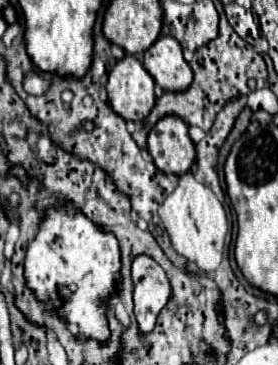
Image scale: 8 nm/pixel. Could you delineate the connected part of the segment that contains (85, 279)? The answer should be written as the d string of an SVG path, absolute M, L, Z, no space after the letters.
M69 202L57 210L47 212L35 240L27 248L25 258L25 278L35 296L45 302L61 288L69 290L69 296L63 298L65 304L59 314L75 332L87 338L97 338L99 342L107 342L109 338L103 300L115 292L119 268L121 258L117 238L113 234L101 232L97 224L85 218L79 208Z

